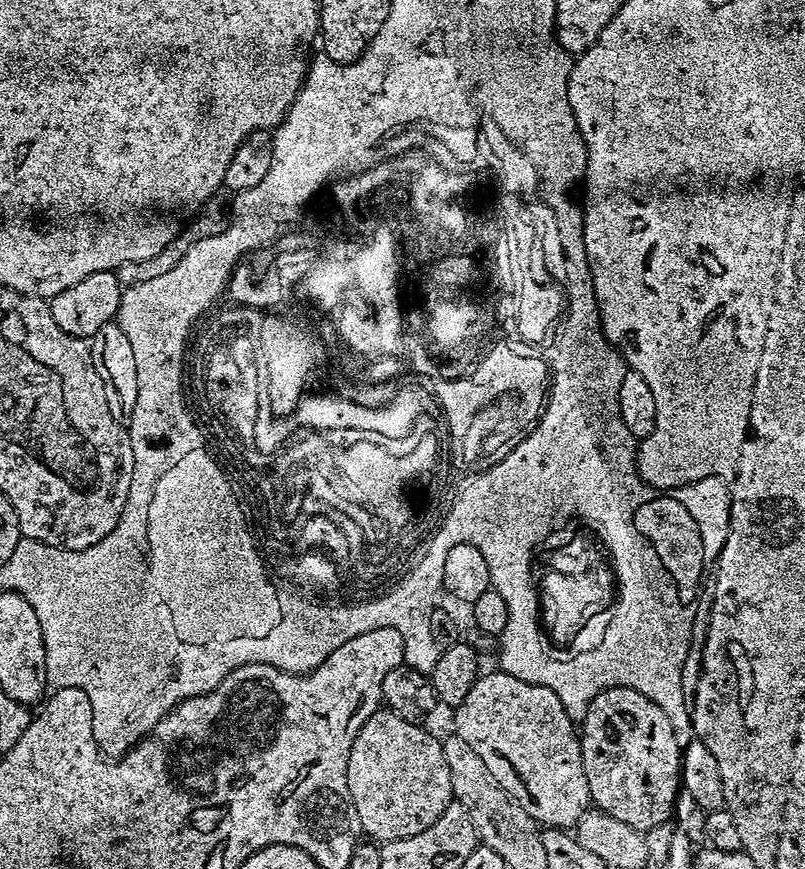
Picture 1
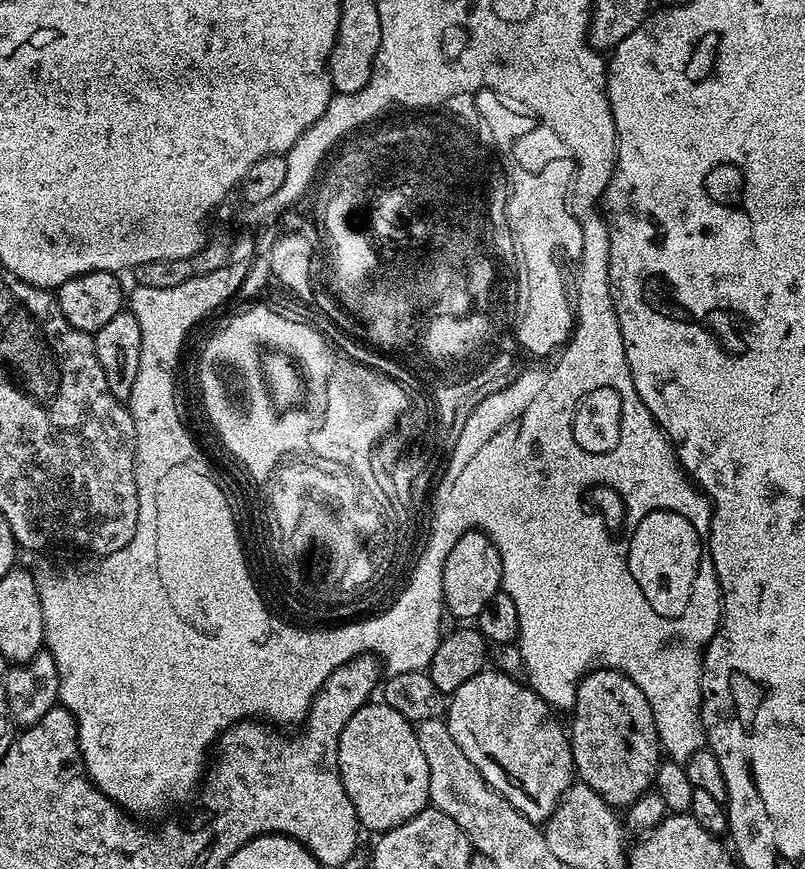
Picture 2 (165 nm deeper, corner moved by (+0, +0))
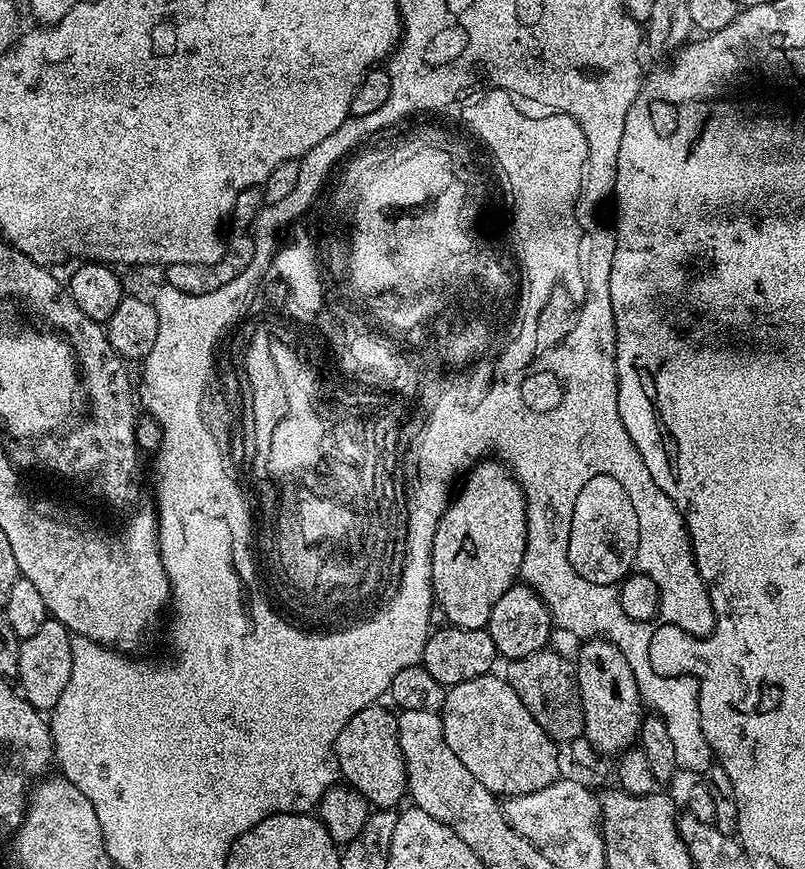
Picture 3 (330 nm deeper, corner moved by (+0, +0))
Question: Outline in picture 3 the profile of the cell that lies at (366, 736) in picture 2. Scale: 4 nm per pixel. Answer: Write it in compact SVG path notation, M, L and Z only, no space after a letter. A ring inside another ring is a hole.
M377 702L366 710L358 710L358 714L346 722L342 734L338 734L336 739L336 761L341 777L361 792L373 809L392 810L400 799L405 799L408 775L398 742L397 713L391 707L383 708L382 705Z

